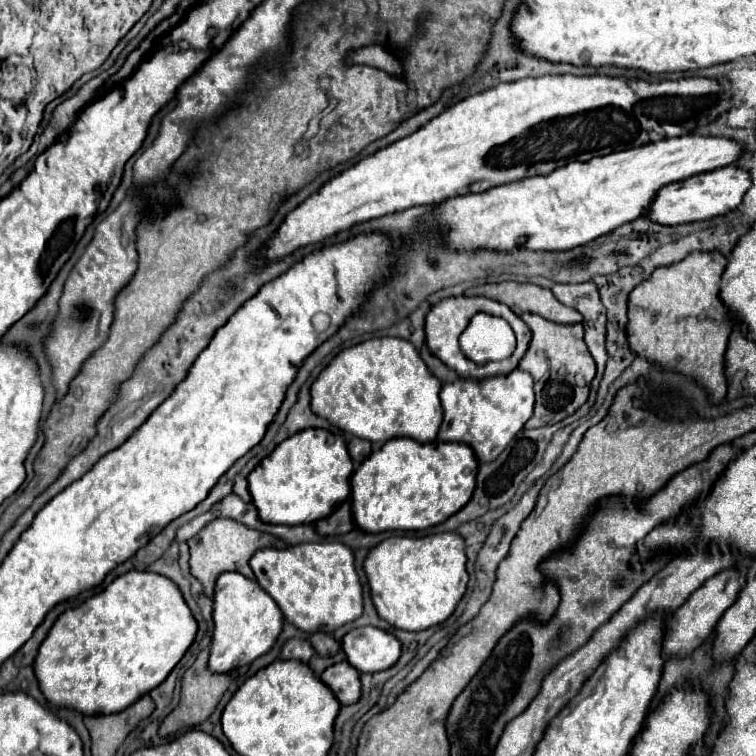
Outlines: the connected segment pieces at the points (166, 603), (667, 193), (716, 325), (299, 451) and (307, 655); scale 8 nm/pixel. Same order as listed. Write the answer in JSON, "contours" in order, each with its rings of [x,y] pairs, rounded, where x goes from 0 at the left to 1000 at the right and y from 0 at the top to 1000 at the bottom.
{"contours":[[[[173,754],[155,762],[134,786],[86,807],[73,820],[46,870],[46,894],[54,915],[70,934],[89,934],[112,947],[160,942],[224,894],[255,852],[258,839],[261,820],[242,794],[234,772],[205,757]]],[[[978,220],[948,222],[943,228],[922,230],[917,235],[880,246],[869,257],[869,262],[864,265],[856,286],[864,294],[874,294],[874,296],[885,296],[885,299],[909,296],[909,294],[927,294],[927,291],[938,291],[946,286],[956,286],[956,283],[972,278],[983,267],[983,259],[988,257],[988,251],[993,246],[996,246],[996,241],[993,241],[993,233],[988,225],[983,225]]],[[[917,333],[906,344],[869,354],[858,370],[845,376],[832,389],[832,413],[829,413],[829,452],[840,471],[853,474],[856,479],[869,481],[874,489],[890,489],[903,497],[917,500],[925,511],[938,516],[940,532],[951,534],[959,526],[962,505],[959,505],[959,463],[962,447],[970,437],[970,421],[964,410],[951,394],[951,370],[962,354],[962,339],[951,333]]],[[[406,566],[393,571],[390,577],[372,585],[332,627],[329,627],[329,648],[335,656],[335,667],[340,669],[343,685],[356,693],[414,693],[425,685],[433,685],[451,664],[456,664],[464,653],[462,632],[467,627],[467,611],[459,598],[459,587],[451,577],[443,577],[433,569]]],[[[385,844],[385,847],[377,849],[369,870],[374,870],[374,873],[385,873],[388,870],[388,873],[409,876],[414,865],[417,865],[417,860],[414,860],[409,847],[403,847],[403,844]]]]}

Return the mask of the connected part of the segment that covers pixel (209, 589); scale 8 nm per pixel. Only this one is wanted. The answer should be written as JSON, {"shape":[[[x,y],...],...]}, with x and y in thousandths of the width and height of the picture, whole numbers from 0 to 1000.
{"shape":[[[282,688],[276,690],[258,712],[250,714],[250,725],[253,725],[253,759],[269,772],[271,786],[276,791],[282,791],[282,778],[284,778],[284,767],[292,757],[300,754],[311,754],[319,757],[327,765],[335,765],[335,757],[329,751],[329,738],[343,728],[343,725],[377,725],[380,720],[358,706],[348,706],[340,704],[335,698],[327,698],[319,690],[311,688]]]}

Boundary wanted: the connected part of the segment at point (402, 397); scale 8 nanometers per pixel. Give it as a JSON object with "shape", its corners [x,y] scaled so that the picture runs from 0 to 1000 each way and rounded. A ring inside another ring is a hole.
{"shape":[[[493,447],[459,460],[440,474],[440,479],[411,511],[411,540],[419,550],[435,556],[439,563],[446,563],[456,574],[488,582],[493,587],[507,587],[530,577],[552,585],[573,585],[586,556],[581,516],[583,503],[567,492],[546,455],[530,447]]]}

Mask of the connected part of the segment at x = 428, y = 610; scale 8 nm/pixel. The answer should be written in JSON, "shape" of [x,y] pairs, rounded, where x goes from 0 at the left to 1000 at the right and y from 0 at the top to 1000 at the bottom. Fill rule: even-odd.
{"shape":[[[589,704],[560,712],[517,709],[491,725],[480,751],[501,815],[522,831],[552,836],[578,828],[599,812],[620,770],[615,746],[615,714],[604,704]]]}

